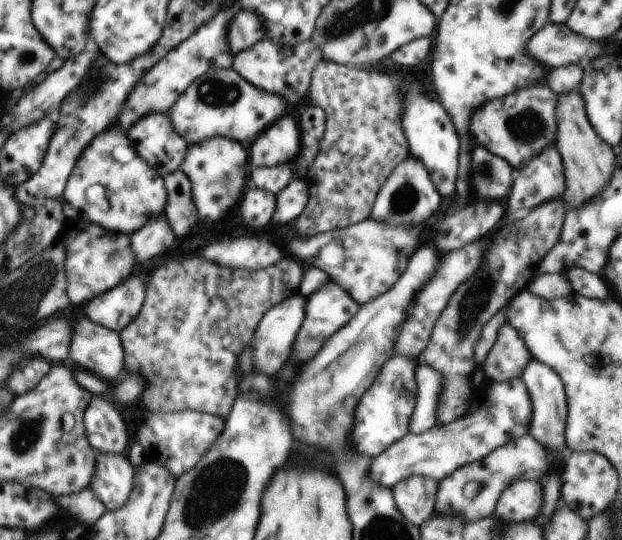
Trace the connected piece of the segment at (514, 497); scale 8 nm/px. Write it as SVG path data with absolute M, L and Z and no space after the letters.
M520 480L502 492L493 516L504 523L532 521L540 512L542 500L542 488L536 480Z

